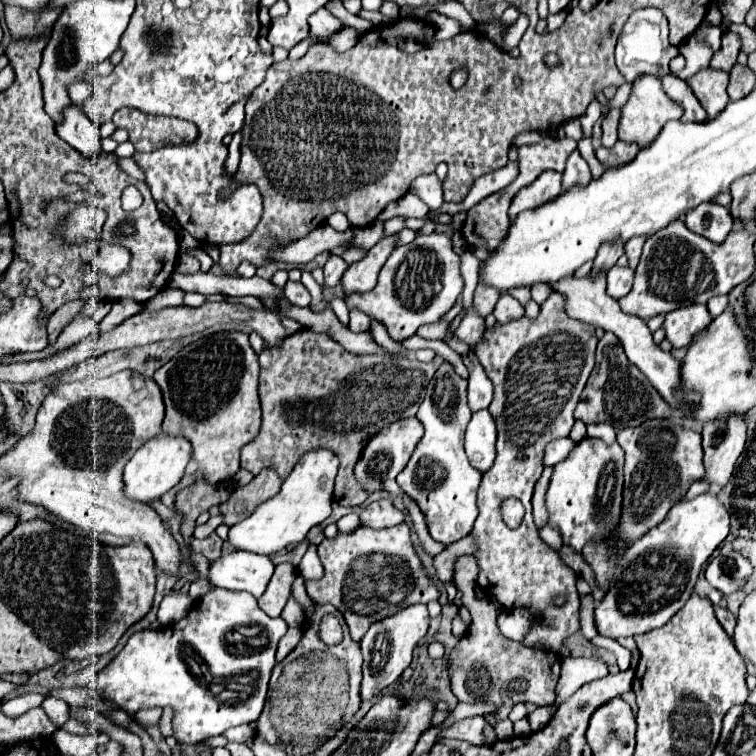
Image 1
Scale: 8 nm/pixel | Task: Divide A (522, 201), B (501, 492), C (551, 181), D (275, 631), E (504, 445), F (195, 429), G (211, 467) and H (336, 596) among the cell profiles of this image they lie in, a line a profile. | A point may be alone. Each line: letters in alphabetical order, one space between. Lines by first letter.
A C
B E
D
F G
H

